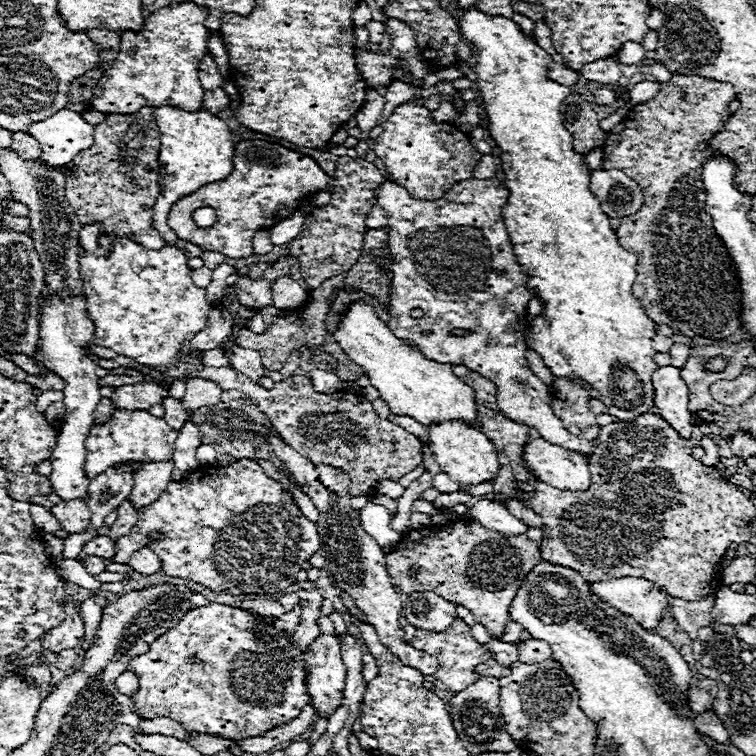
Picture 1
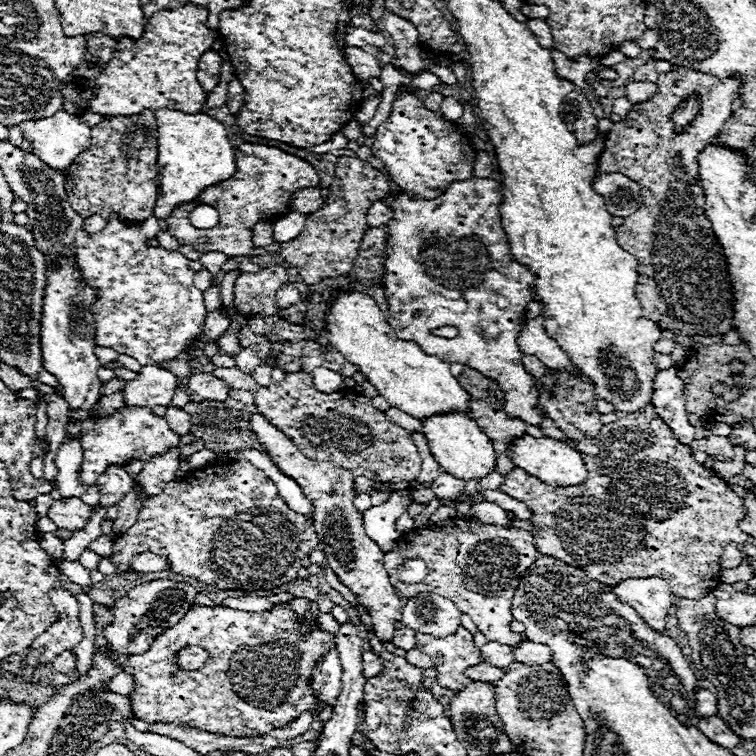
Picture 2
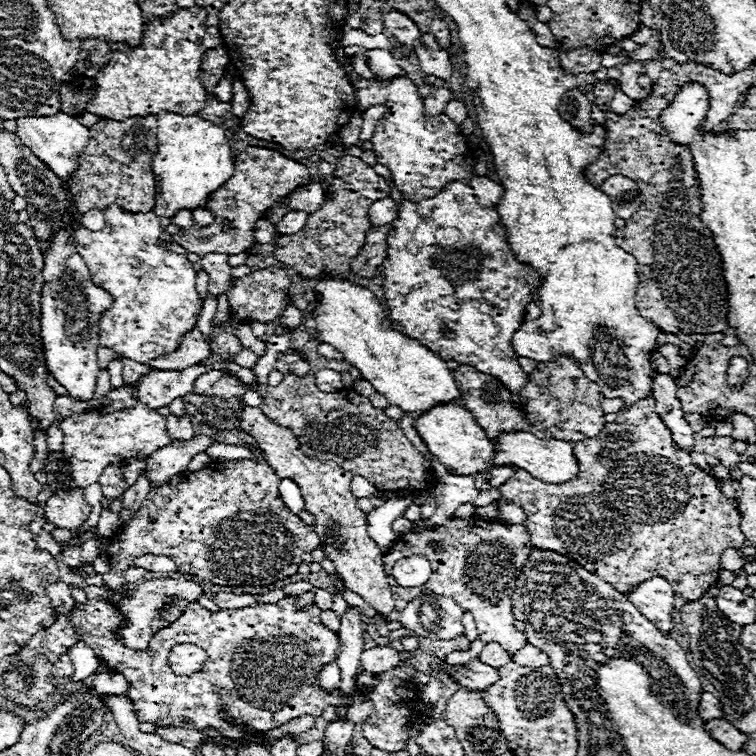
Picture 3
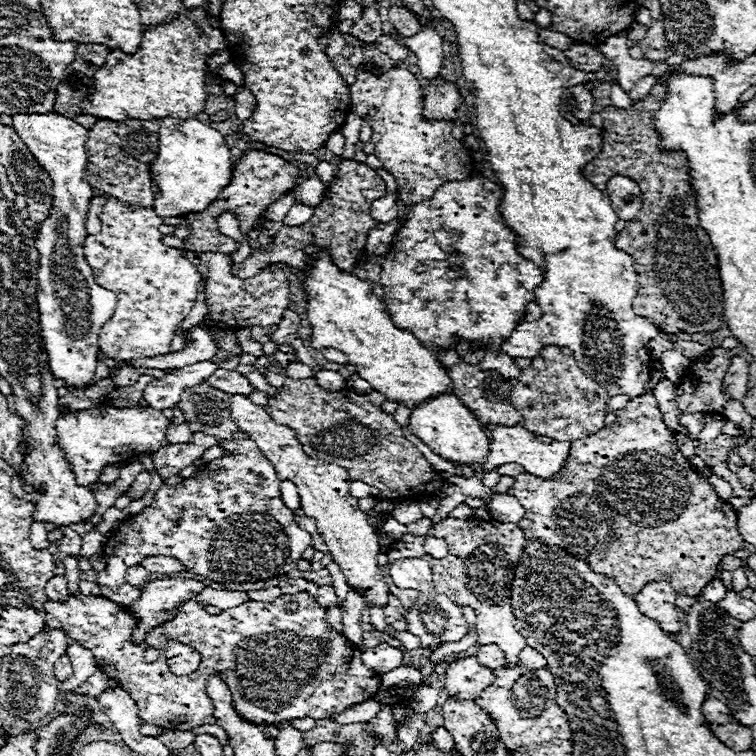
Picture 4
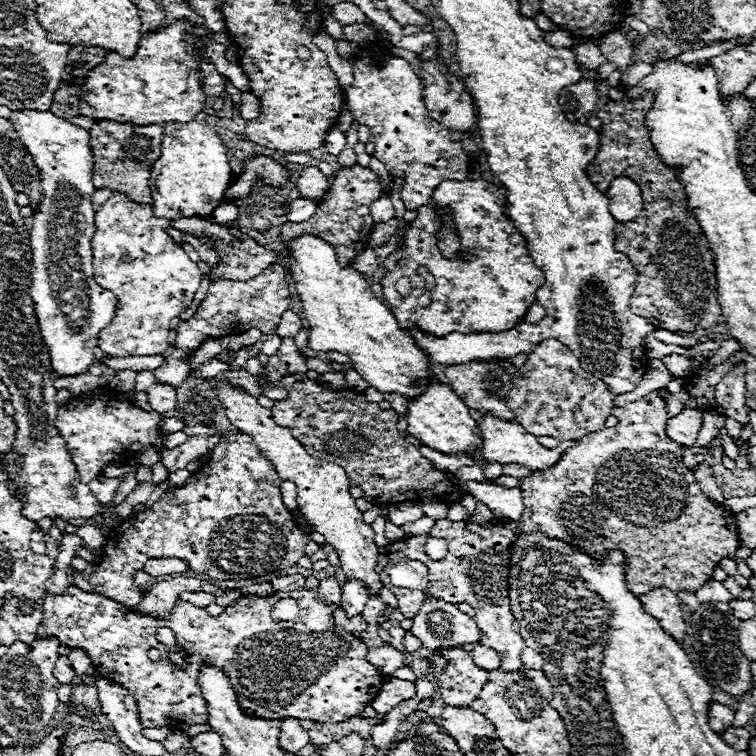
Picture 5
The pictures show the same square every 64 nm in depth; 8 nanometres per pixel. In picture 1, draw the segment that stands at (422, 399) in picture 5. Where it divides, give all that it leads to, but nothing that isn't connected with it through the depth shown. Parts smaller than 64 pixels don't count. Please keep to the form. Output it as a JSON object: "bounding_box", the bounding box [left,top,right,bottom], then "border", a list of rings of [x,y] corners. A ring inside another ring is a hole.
{"bounding_box":[426,420,500,484],"border":[[[448,420],[448,422],[426,426],[426,432],[428,432],[434,460],[440,464],[442,472],[446,472],[452,480],[460,484],[480,484],[484,480],[496,478],[500,468],[498,454],[494,450],[494,444],[486,438],[486,434],[480,432],[480,428],[460,420]]]}

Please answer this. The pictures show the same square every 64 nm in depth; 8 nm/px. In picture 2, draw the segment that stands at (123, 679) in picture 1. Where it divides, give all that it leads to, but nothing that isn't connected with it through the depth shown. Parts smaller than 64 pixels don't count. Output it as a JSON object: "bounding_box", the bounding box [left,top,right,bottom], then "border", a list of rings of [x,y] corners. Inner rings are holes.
{"bounding_box":[104,672,134,696],"border":[[[120,672],[120,674],[116,674],[114,678],[110,678],[110,680],[106,682],[104,690],[120,694],[120,696],[130,696],[132,690],[134,690],[134,680],[132,680],[128,674]]]}

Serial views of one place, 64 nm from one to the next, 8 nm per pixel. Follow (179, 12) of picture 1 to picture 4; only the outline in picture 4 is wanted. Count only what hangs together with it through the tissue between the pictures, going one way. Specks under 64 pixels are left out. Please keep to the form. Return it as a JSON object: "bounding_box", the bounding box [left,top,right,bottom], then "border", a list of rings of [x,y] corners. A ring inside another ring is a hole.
{"bounding_box":[82,12,227,120],"border":[[[182,12],[168,24],[150,26],[140,42],[136,54],[124,54],[112,50],[106,64],[92,76],[94,92],[82,106],[82,114],[90,114],[104,120],[162,120],[162,118],[194,118],[204,110],[206,82],[204,66],[210,54],[226,49],[227,44],[220,30],[212,36],[210,24],[206,24],[206,12]]]}

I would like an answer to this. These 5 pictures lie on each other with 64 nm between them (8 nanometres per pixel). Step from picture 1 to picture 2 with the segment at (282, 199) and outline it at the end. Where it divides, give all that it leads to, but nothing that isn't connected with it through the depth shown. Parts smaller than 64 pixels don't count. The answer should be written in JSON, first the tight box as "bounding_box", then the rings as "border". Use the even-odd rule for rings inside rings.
{"bounding_box":[168,144,320,258],"border":[[[242,144],[236,148],[236,174],[228,178],[228,182],[220,182],[220,186],[210,186],[204,190],[204,194],[196,200],[196,204],[184,204],[178,206],[170,218],[168,218],[168,232],[186,246],[192,246],[192,250],[204,254],[204,252],[222,252],[230,258],[234,256],[248,256],[252,252],[252,226],[262,220],[276,220],[278,216],[284,216],[290,204],[290,198],[300,188],[318,186],[320,176],[318,172],[302,158],[296,158],[292,154],[286,154],[278,148],[264,146],[264,144]],[[208,204],[218,210],[220,220],[214,228],[200,230],[190,224],[188,216],[182,216],[182,212],[190,214],[196,206]]]}

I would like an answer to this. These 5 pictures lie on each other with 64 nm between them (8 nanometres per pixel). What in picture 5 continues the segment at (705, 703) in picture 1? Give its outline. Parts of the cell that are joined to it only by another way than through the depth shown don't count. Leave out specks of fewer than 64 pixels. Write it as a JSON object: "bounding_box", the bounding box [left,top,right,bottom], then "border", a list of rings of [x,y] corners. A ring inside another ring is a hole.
{"bounding_box":[708,702,734,734],"border":[[[712,702],[710,710],[708,710],[708,722],[712,722],[712,730],[722,734],[724,730],[728,730],[734,724],[734,712],[724,704]]]}

